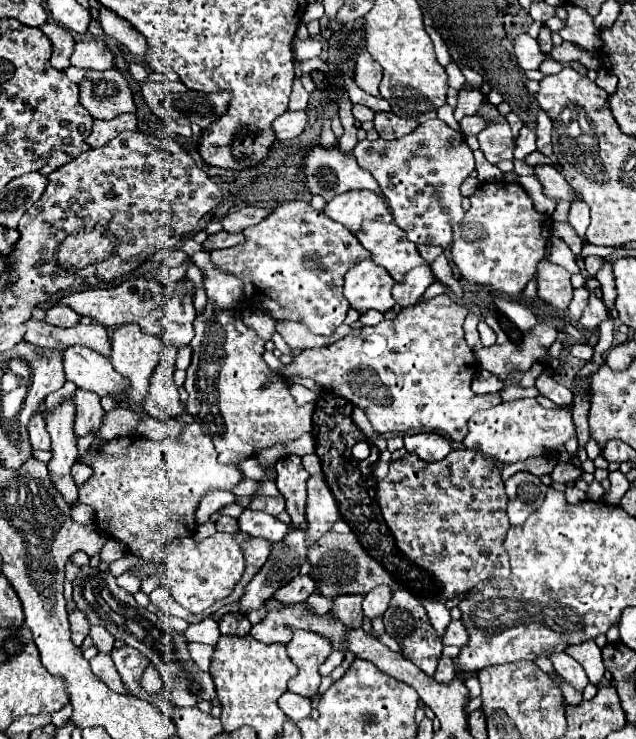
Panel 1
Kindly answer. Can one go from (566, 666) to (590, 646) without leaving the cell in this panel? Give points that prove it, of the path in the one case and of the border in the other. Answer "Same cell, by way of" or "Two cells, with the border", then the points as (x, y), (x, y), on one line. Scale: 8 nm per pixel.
Two cells, with the border (565, 652), (582, 665), (589, 682)

